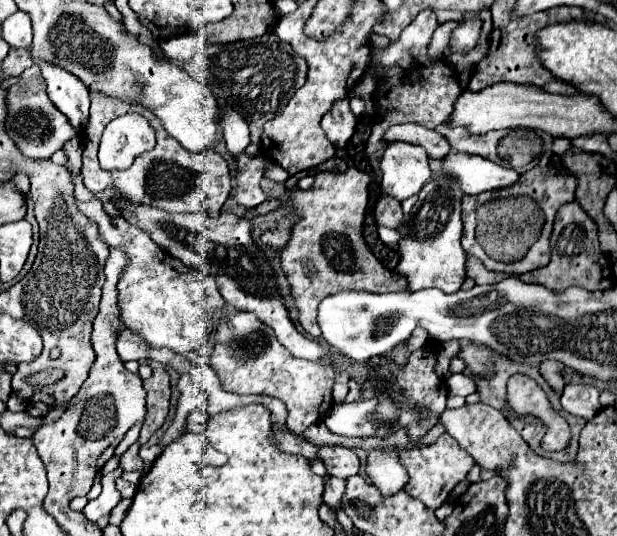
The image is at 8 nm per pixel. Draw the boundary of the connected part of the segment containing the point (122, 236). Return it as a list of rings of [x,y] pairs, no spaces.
[[[99,200],[79,202],[77,206],[87,218],[99,224],[101,238],[107,246],[121,248],[129,256],[129,266],[117,284],[125,326],[151,348],[169,348],[177,354],[199,350],[213,334],[215,318],[225,308],[225,298],[215,284],[215,276],[199,268],[187,268],[181,260],[173,260],[173,256],[155,248],[153,240],[139,228],[133,228],[125,218],[107,216]]]

